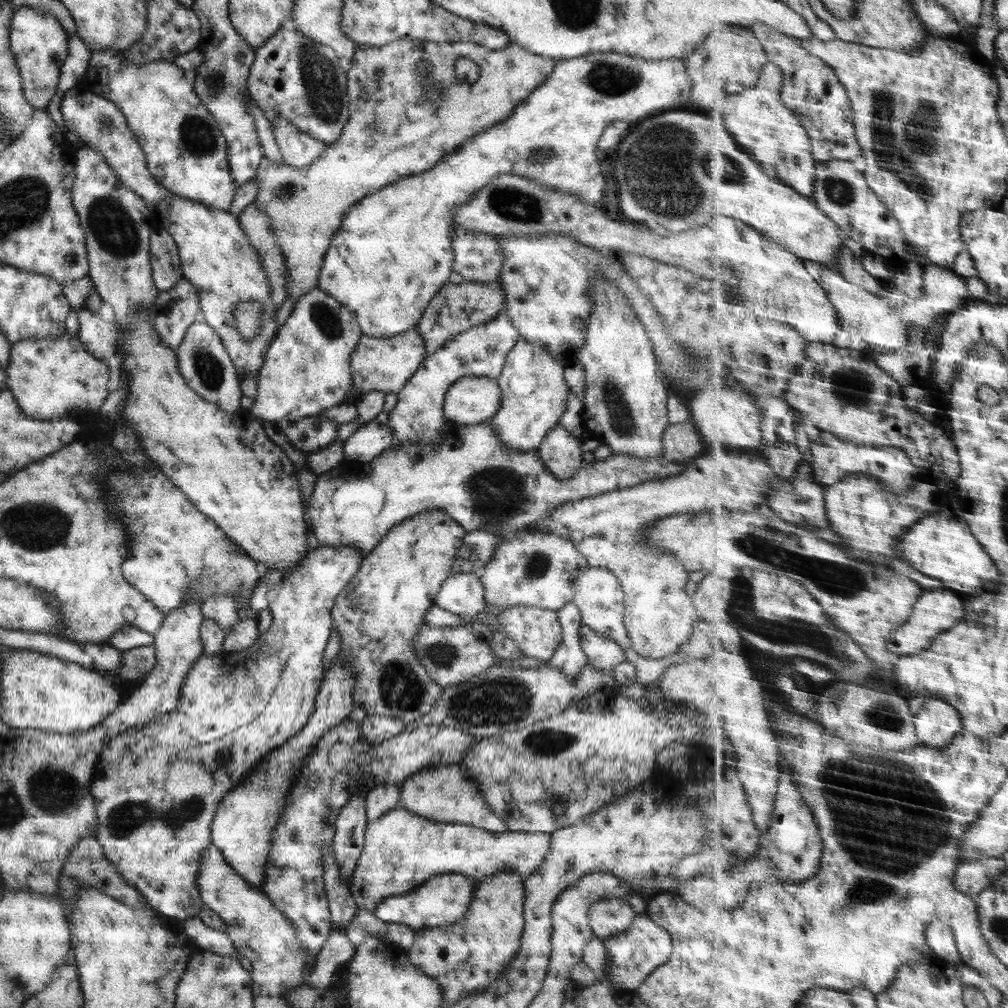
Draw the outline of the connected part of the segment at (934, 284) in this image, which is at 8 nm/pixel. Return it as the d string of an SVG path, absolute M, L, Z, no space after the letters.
M804 259L807 270L813 278L827 291L829 300L839 310L843 330L849 328L853 334L861 336L871 344L873 350L895 352L907 344L913 328L930 329L937 316L962 308L962 304L970 299L983 300L987 298L988 286L977 276L962 277L950 268L942 265L927 264L923 268L923 295L919 299L911 299L903 292L889 288L888 282L882 282L880 292L871 292L865 287L853 284L837 268L821 262Z

